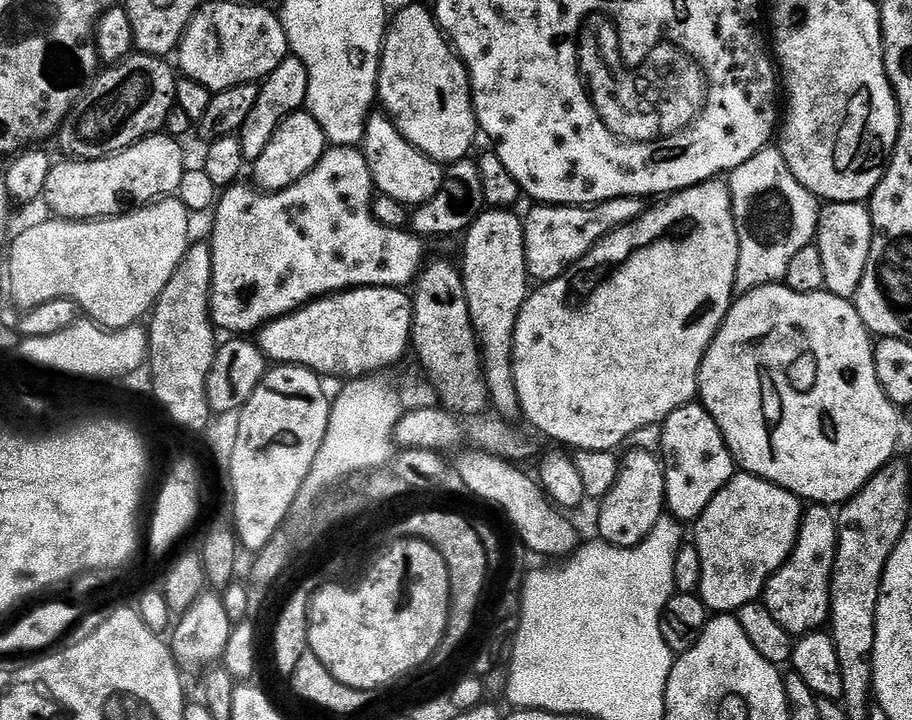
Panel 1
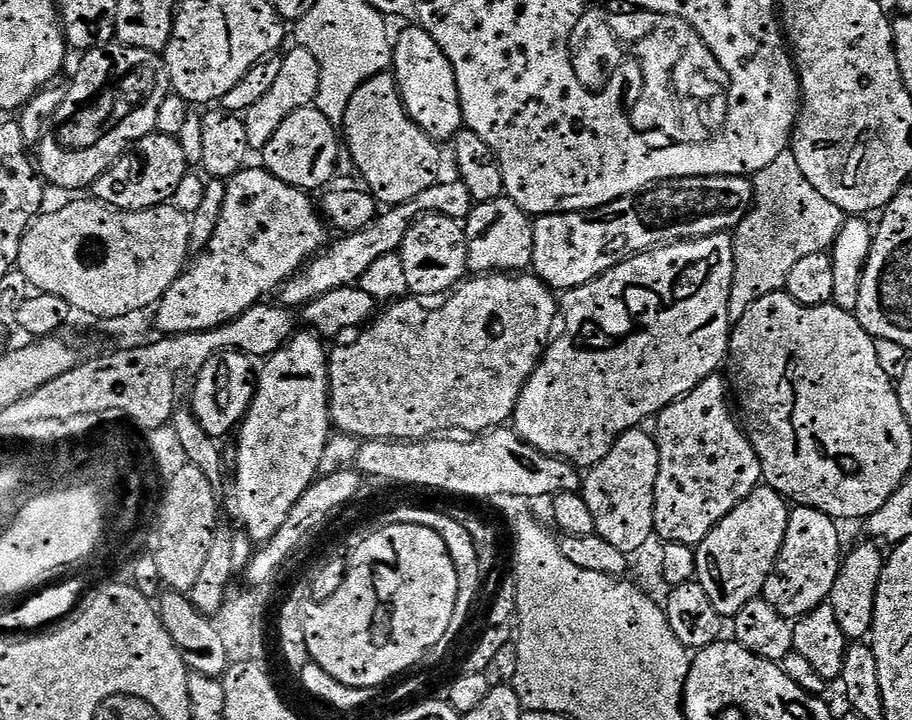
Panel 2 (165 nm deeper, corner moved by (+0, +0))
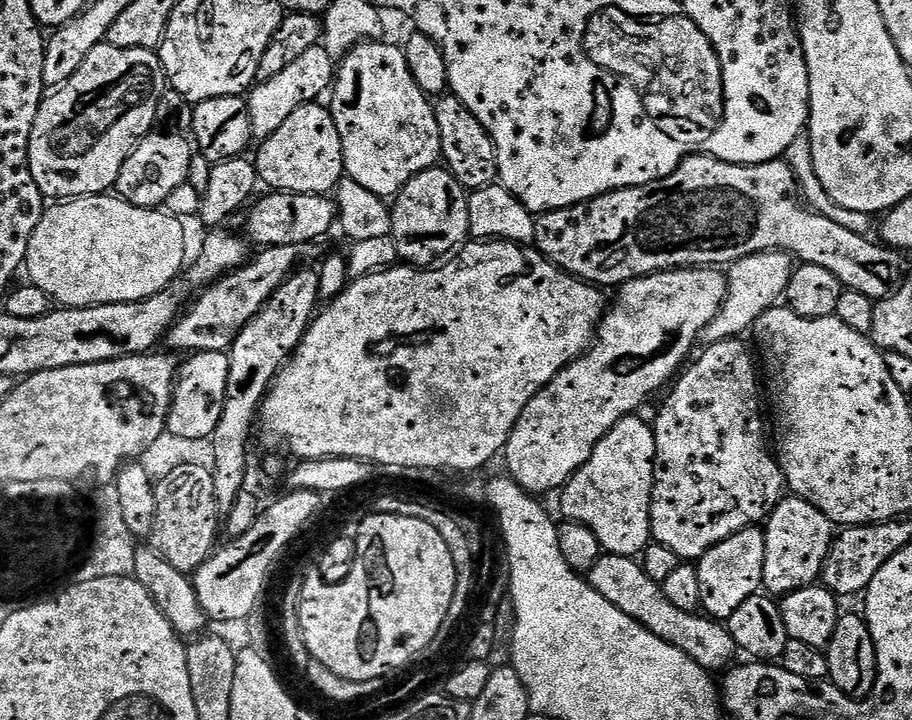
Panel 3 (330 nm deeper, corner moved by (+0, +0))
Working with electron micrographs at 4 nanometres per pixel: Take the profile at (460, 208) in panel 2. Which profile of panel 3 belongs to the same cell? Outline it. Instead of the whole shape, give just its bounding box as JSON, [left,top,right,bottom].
[166,244,305,354]

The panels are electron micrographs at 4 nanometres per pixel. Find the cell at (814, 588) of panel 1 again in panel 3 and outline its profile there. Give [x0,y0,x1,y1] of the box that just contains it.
[762,495,834,598]

